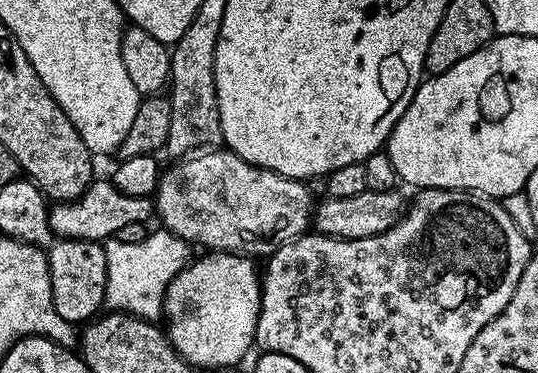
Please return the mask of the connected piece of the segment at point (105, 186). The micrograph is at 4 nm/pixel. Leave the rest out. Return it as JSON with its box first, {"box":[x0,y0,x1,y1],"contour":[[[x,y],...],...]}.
{"box":[48,178,154,242],"contour":[[[96,178],[77,200],[53,203],[48,214],[48,224],[56,238],[103,242],[115,237],[116,232],[122,230],[122,226],[130,226],[130,222],[148,224],[153,216],[154,204],[149,197],[122,194],[112,185],[111,179]]]}

